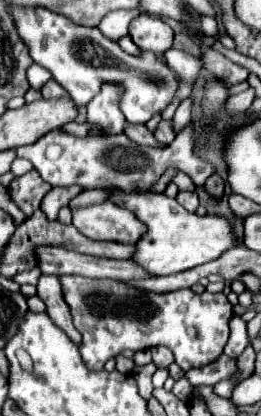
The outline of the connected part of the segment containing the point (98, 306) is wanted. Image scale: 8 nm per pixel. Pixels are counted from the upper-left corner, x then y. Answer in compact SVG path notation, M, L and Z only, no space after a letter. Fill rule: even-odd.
M62 277L62 291L72 309L74 327L82 335L80 355L92 371L100 371L110 357L126 349L142 351L156 345L170 347L176 363L188 371L214 363L230 337L228 321L234 313L222 292L194 293L192 289L180 289L172 293L148 293L120 281L78 281L78 277Z

